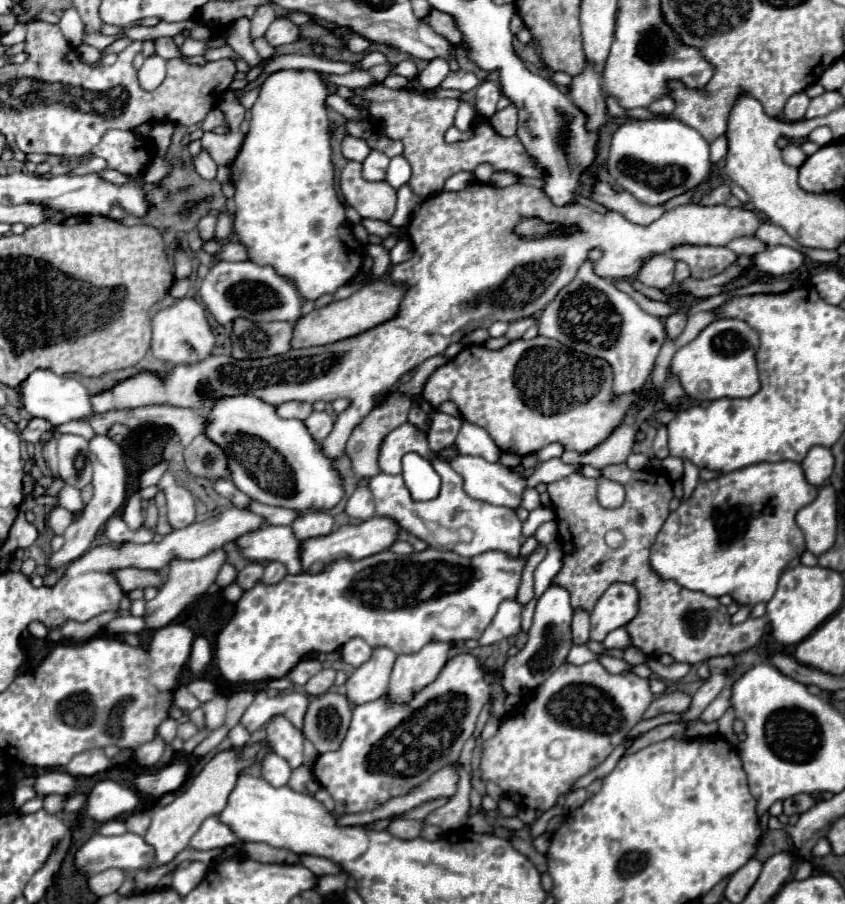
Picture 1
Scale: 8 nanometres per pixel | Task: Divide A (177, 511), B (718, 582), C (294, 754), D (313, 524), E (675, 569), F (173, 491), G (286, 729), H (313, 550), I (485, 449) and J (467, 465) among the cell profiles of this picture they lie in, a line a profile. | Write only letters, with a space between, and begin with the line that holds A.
A F
B E
C G
D
H
I
J

